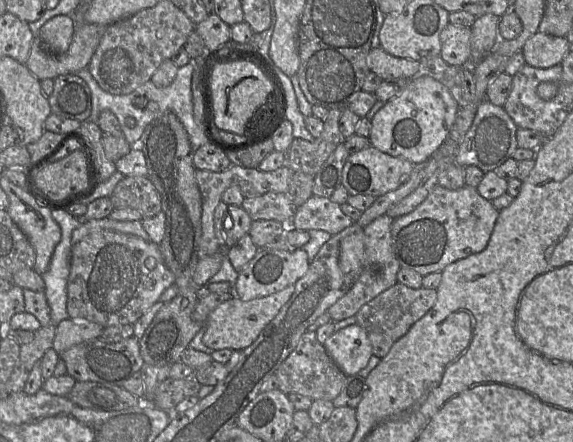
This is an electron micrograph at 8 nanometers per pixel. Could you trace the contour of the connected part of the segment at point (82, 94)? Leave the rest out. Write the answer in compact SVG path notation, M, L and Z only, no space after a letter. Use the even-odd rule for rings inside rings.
M76 74L60 75L53 81L53 91L48 96L51 112L80 122L88 120L92 98L85 81Z

